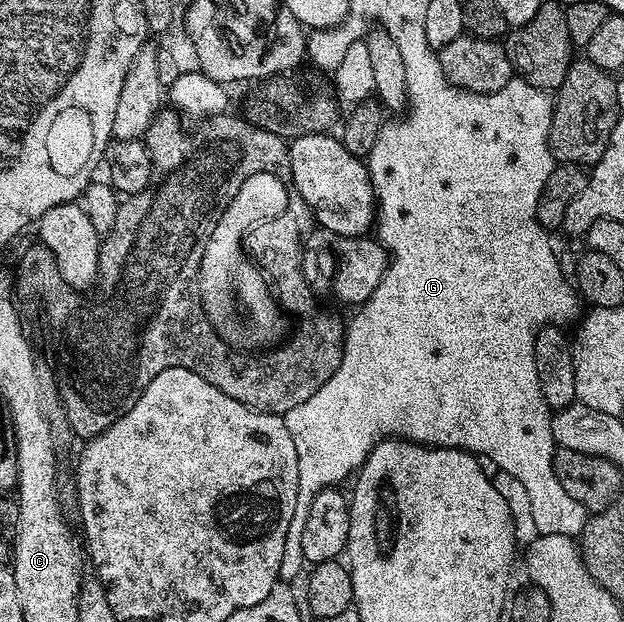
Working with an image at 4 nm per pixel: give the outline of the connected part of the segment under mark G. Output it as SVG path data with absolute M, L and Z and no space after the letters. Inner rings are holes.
M424 32L414 34L410 38L410 46L418 54L415 62L404 62L407 76L408 113L405 120L410 124L410 130L418 130L418 134L410 134L406 138L406 130L402 130L398 120L387 121L378 134L376 144L372 144L372 152L365 159L365 166L370 171L371 184L374 186L374 196L377 199L376 238L381 242L389 254L389 266L379 282L379 286L372 292L369 299L357 307L355 316L346 326L346 338L342 341L342 359L336 372L304 404L296 404L284 416L288 424L288 432L292 432L292 440L296 444L296 460L300 464L300 488L296 492L296 512L292 516L292 524L288 524L288 536L284 540L284 556L280 556L278 577L283 583L293 583L293 578L301 572L302 566L307 565L304 548L300 548L300 536L304 532L304 520L308 520L308 508L312 500L322 490L337 487L346 477L362 469L364 460L372 452L376 443L384 438L405 438L407 442L417 442L419 446L447 446L457 450L466 450L469 454L481 456L494 468L508 472L508 476L516 476L520 484L528 492L528 500L532 500L532 517L539 534L552 536L568 536L574 538L581 535L588 517L586 507L582 506L560 484L554 475L554 452L556 443L550 432L551 411L540 392L540 384L536 376L536 356L534 355L534 338L542 326L558 326L562 322L573 323L579 317L579 295L575 287L562 275L562 266L554 255L554 246L550 243L547 227L538 222L538 200L542 195L544 184L556 165L556 159L550 150L550 121L554 111L554 98L547 91L536 88L532 84L521 80L512 80L504 84L494 94L481 94L474 98L476 92L461 90L454 86L444 76L442 65L437 53L431 51ZM458 130L480 131L479 146L430 146L430 150L406 150L406 146L418 146L418 142L458 142Z

